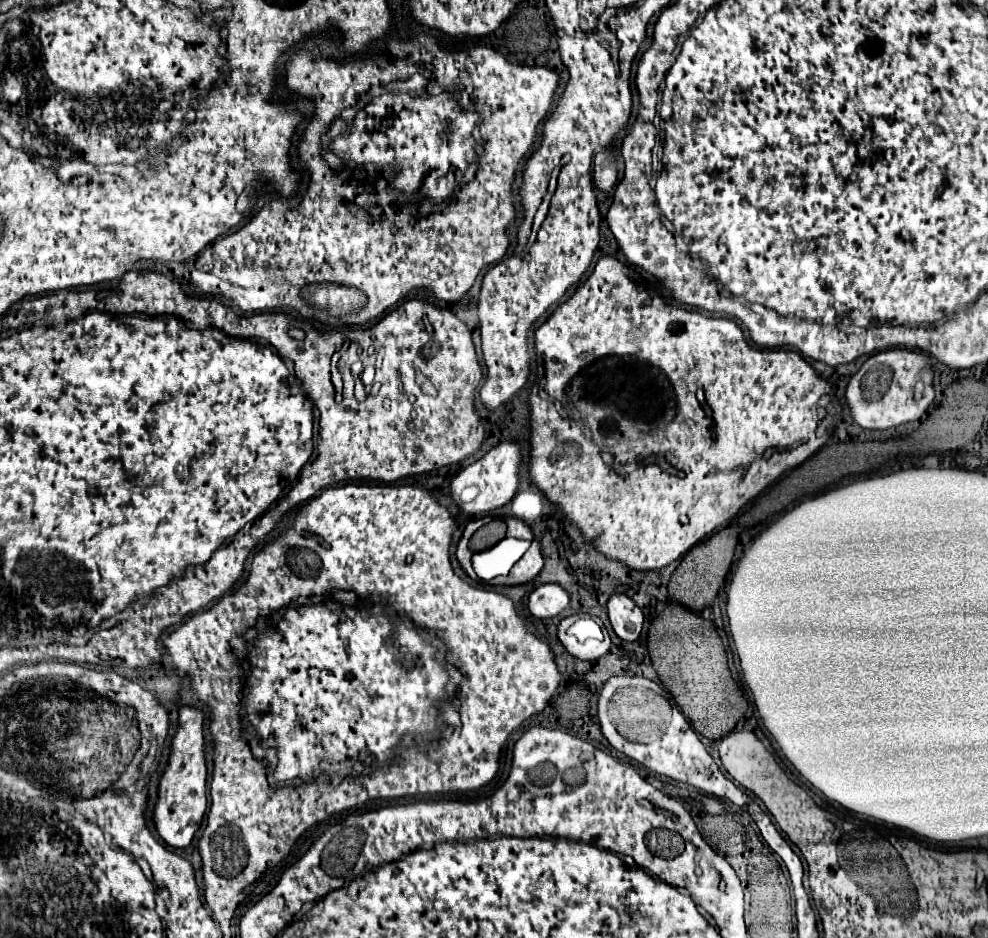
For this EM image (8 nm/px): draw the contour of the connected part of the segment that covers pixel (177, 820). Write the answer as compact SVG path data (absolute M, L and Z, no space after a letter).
M180 707L178 729L172 737L168 765L158 783L158 801L152 811L152 821L158 835L174 849L188 847L206 813L206 763L204 763L204 715L192 707Z

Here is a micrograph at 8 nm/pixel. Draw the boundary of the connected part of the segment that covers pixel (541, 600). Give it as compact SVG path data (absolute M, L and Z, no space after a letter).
M544 583L536 587L528 599L528 609L538 619L556 617L570 607L570 593L558 583Z

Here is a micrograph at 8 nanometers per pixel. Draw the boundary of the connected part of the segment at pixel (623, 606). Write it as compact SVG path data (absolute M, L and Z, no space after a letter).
M628 595L610 597L608 619L612 623L614 633L624 641L636 641L644 623L642 609L632 599L628 599Z

